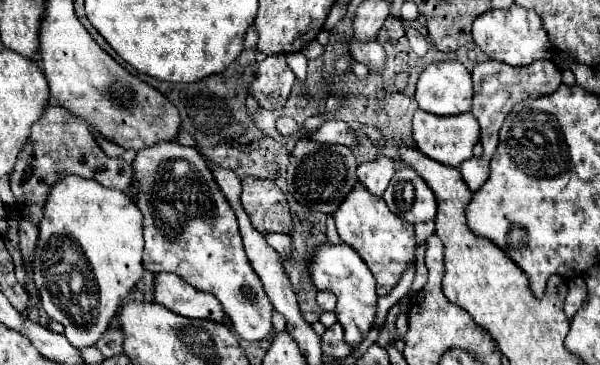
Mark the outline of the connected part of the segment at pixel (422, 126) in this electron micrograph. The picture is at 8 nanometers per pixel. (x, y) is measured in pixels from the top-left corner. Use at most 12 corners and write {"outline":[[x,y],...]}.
{"outline":[[416,110],[416,148],[446,166],[472,158],[480,126],[472,112]]}

